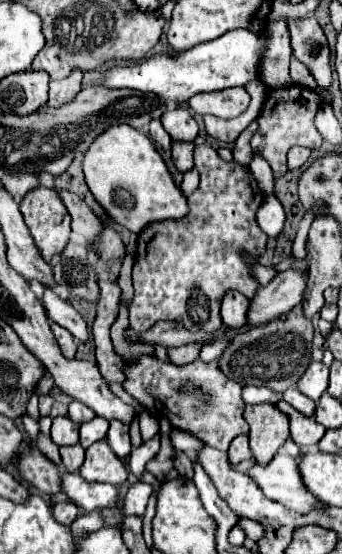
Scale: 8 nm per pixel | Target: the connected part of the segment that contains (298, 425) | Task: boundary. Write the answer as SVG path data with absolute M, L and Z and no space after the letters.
M284 399L278 401L278 409L282 413L286 413L286 417L288 417L288 421L290 421L290 437L292 437L292 441L296 445L310 447L310 445L316 445L322 439L326 429L314 417L306 417L306 415L298 413Z

